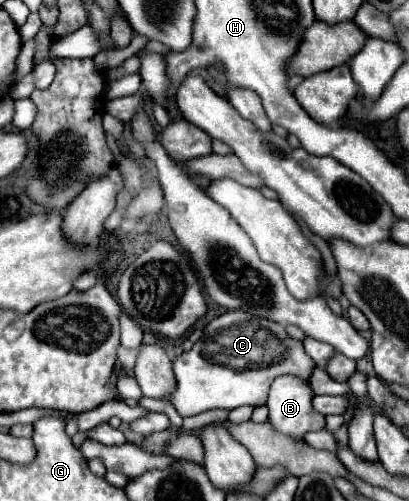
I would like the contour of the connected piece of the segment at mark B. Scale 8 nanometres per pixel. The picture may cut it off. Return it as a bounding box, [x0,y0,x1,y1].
[267,376,325,438]

